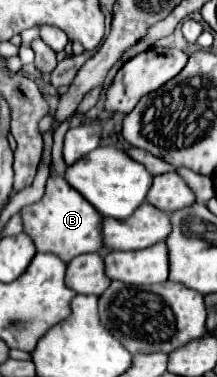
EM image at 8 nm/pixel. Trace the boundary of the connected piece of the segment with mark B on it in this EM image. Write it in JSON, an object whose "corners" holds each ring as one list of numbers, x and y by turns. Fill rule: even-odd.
{"corners":[[50,176,46,182,46,192,42,200,38,200,36,204,24,206,20,210,20,218,22,218,24,234,32,238,38,252,52,252,64,262,70,262,70,258,86,252,102,254,102,246,104,246,102,234,100,234,102,216,62,176]]}

